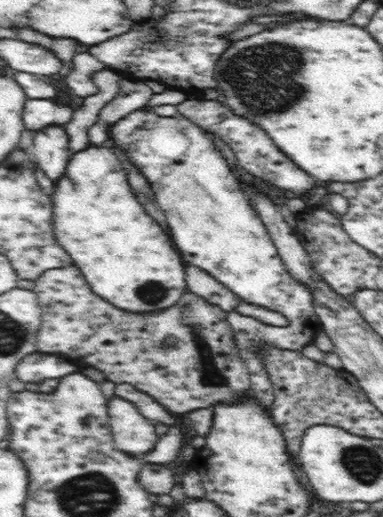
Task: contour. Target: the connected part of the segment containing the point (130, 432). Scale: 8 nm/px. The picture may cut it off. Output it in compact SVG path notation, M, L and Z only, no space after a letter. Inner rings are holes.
M114 396L110 399L108 414L108 426L117 450L139 458L156 446L159 436L153 422L144 418L132 402Z

